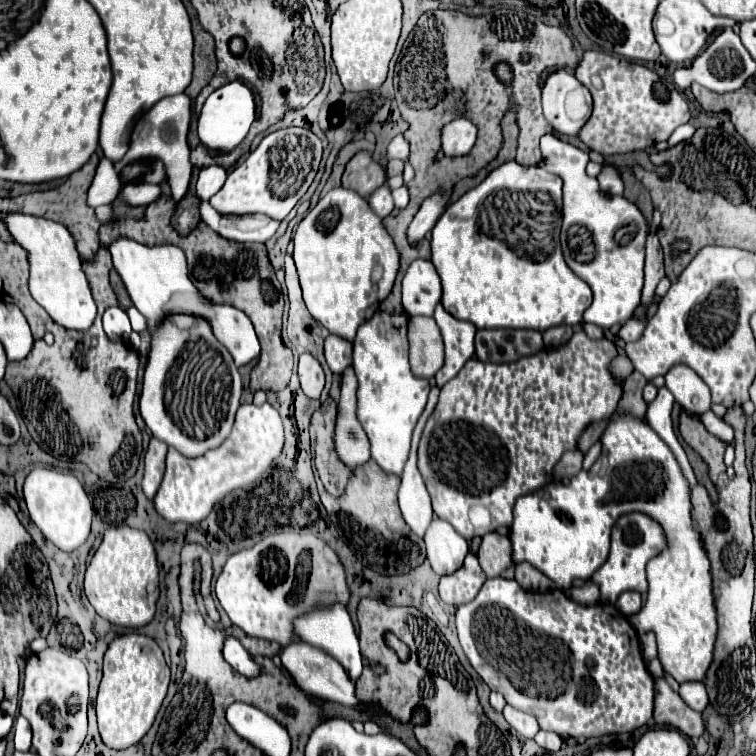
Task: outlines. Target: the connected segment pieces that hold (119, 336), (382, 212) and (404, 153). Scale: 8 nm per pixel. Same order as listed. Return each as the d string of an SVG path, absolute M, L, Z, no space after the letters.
M120 306L108 308L104 312L104 316L102 316L102 322L104 322L104 332L108 334L110 340L124 340L124 342L128 342L128 338L132 334L132 328L130 328L128 314Z
M386 184L380 186L380 188L376 188L366 200L368 200L368 206L374 210L374 214L378 214L380 218L386 218L394 210L390 188Z
M398 134L390 144L388 144L388 152L386 152L386 158L388 160L394 160L394 158L400 158L400 160L408 160L408 142L404 140L402 134Z

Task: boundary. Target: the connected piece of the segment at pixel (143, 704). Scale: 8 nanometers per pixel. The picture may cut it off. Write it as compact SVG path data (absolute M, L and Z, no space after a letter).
M124 634L110 642L104 654L104 676L96 698L102 742L112 750L126 750L142 740L154 724L170 684L170 668L158 644L142 634Z

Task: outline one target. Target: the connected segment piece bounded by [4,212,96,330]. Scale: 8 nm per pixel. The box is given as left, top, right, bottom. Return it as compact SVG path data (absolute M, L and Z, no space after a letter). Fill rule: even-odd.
M8 212L4 218L12 238L28 254L30 264L30 294L32 298L50 314L54 322L70 330L88 330L96 318L96 304L92 300L88 280L82 272L82 260L74 246L74 236L70 230L48 218L38 218L30 214Z

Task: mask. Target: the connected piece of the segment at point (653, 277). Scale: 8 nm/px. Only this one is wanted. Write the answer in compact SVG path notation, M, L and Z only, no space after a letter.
M650 234L646 240L646 280L644 280L644 290L642 290L641 304L646 310L652 306L654 290L664 276L664 254L662 246L658 242L656 234Z

